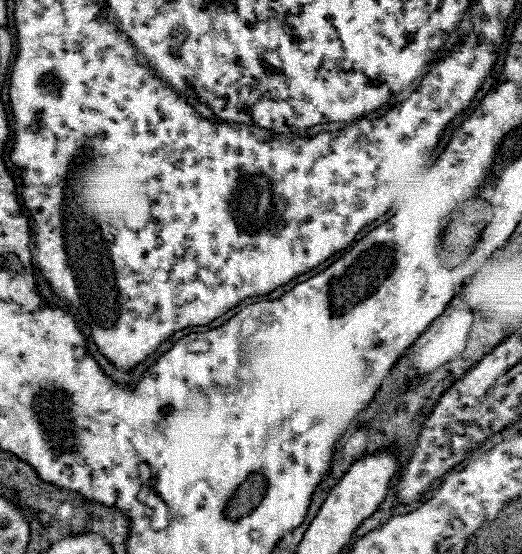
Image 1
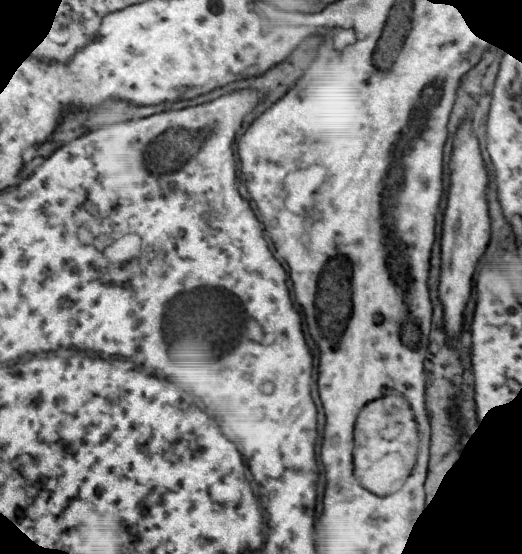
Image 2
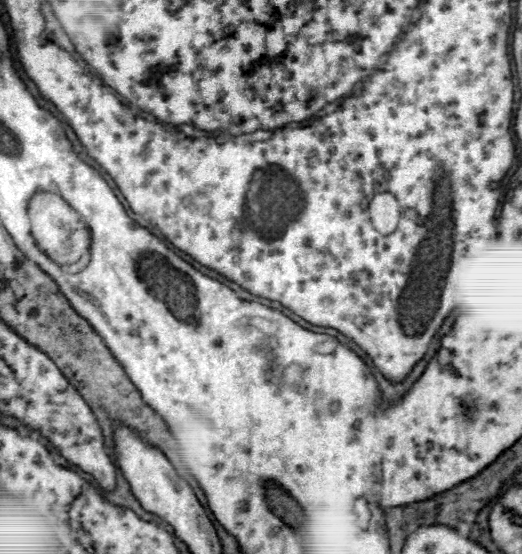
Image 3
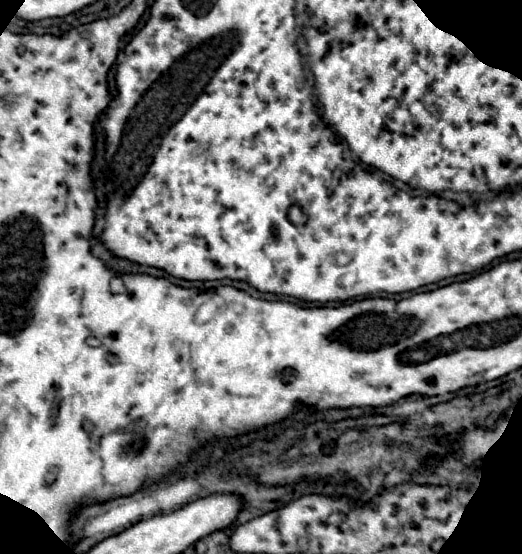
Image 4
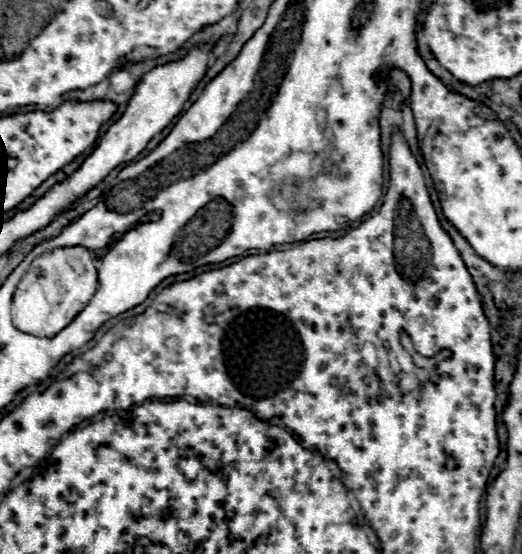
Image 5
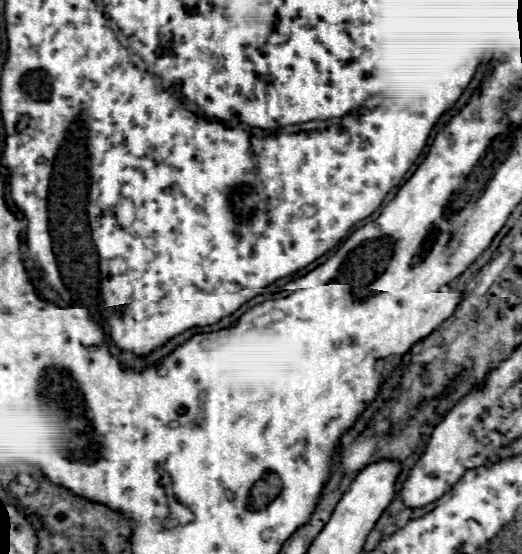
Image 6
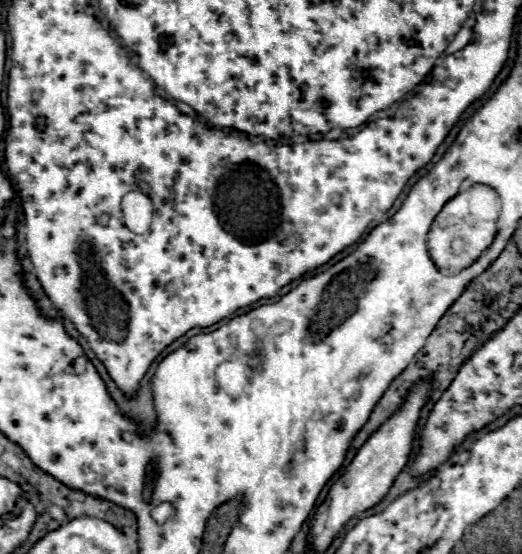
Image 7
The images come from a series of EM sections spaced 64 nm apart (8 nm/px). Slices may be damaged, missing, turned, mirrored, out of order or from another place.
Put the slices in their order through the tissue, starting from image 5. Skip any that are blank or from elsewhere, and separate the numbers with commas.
5, 2, 7, 3, 1, 6, 4

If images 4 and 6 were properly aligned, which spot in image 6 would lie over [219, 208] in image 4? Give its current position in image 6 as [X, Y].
[175, 245]

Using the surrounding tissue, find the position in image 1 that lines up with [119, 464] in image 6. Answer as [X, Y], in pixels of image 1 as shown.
[107, 465]

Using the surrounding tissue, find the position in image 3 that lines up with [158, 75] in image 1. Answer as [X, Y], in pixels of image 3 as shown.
[363, 75]

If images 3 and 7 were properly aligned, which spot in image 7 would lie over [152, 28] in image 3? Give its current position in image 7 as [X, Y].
[369, 28]

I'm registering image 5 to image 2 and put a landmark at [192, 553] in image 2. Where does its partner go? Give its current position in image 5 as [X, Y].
[96, 508]

